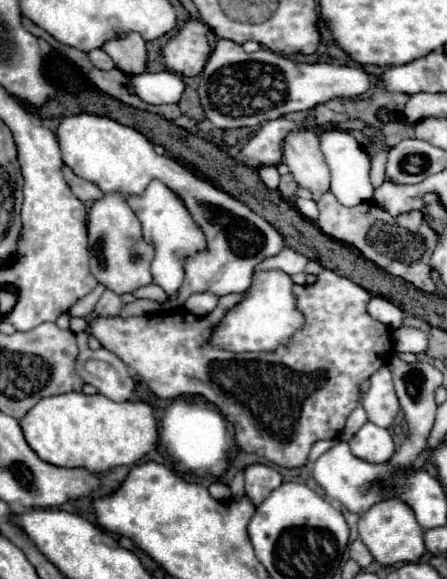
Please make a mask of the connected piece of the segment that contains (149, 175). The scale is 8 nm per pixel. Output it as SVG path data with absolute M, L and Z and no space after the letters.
M77 114L61 120L57 140L63 162L81 178L97 184L103 194L141 196L151 180L161 180L189 210L193 222L205 236L205 250L185 260L185 282L177 300L167 300L165 310L179 308L191 294L209 292L217 298L233 292L245 292L251 286L255 266L265 258L277 256L285 248L283 236L247 204L235 200L221 188L191 174L168 155L158 155L154 145L137 130L123 126L111 118Z

